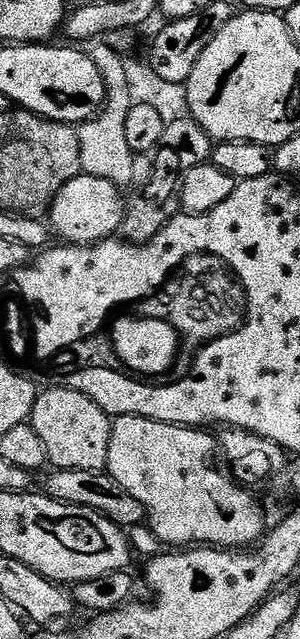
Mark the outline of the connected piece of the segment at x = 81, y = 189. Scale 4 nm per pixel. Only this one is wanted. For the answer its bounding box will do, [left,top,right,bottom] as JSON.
[49,174,125,244]

